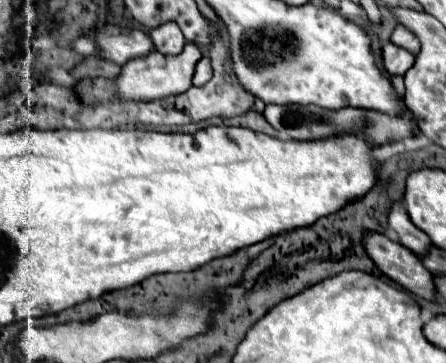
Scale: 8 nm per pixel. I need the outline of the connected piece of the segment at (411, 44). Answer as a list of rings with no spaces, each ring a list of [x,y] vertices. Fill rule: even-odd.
[[[397,26],[397,28],[393,30],[393,34],[391,34],[391,42],[393,42],[395,46],[407,48],[413,56],[417,56],[417,54],[419,54],[419,48],[421,48],[419,40],[417,40],[407,28],[403,28],[403,26]]]

